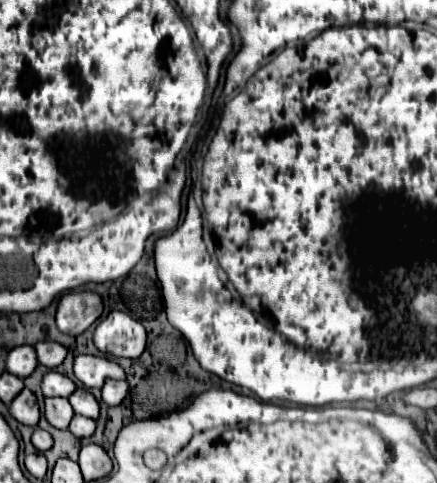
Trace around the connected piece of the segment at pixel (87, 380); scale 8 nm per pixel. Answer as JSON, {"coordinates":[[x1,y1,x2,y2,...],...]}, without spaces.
{"coordinates":[[78,355,74,359,74,375,82,381,84,387,102,387,104,379,124,379,124,371,118,363,96,357,96,355]]}

